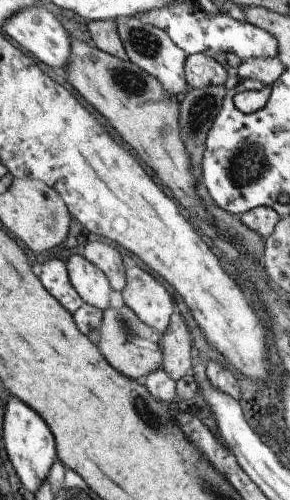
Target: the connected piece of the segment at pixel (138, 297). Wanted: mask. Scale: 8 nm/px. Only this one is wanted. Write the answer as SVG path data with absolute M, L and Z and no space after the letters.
M126 260L126 284L121 292L125 305L129 306L143 323L160 334L165 333L171 314L176 309L175 301L171 301L173 298L169 295L169 291L153 275L136 266L130 260Z

